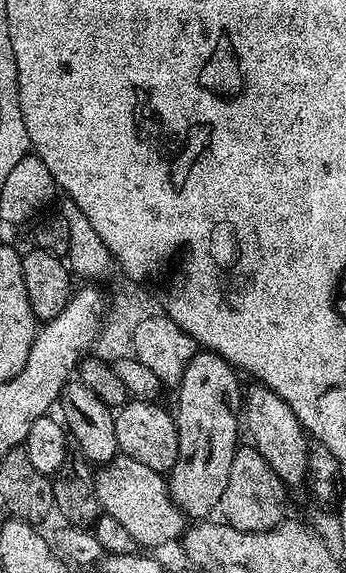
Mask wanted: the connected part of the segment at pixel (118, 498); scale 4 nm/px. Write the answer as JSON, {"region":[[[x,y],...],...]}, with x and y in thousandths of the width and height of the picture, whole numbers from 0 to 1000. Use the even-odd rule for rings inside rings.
{"region":[[[335,796],[329,805],[309,806],[277,824],[275,855],[289,890],[327,899],[327,906],[338,906],[338,913],[350,913],[350,920],[384,934],[393,953],[448,962],[457,951],[514,946],[526,939],[535,897],[494,867],[486,834],[442,822],[442,815],[419,815],[419,808],[396,808],[396,801]]]}

